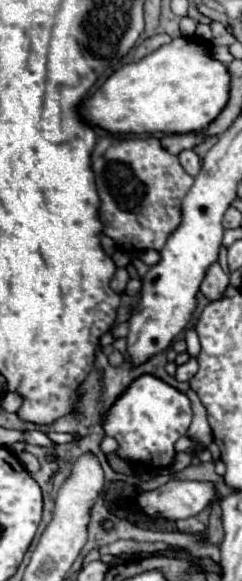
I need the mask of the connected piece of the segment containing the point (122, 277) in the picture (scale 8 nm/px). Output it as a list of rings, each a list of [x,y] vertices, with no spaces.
[[[118,268],[116,270],[116,274],[114,274],[114,278],[110,280],[110,286],[112,286],[112,290],[116,290],[118,294],[122,294],[124,292],[124,286],[126,286],[126,282],[128,282],[128,272],[126,272],[126,268]]]

